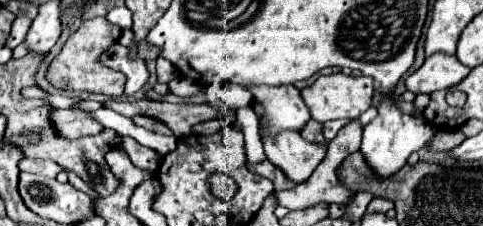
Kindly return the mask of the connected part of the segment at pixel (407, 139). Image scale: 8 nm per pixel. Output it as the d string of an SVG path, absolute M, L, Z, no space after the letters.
M382 100L378 112L380 112L378 118L374 118L368 126L364 126L360 152L364 154L364 160L376 178L390 178L400 168L406 166L406 160L412 152L418 152L434 136L436 128L424 118L404 116L390 100Z

